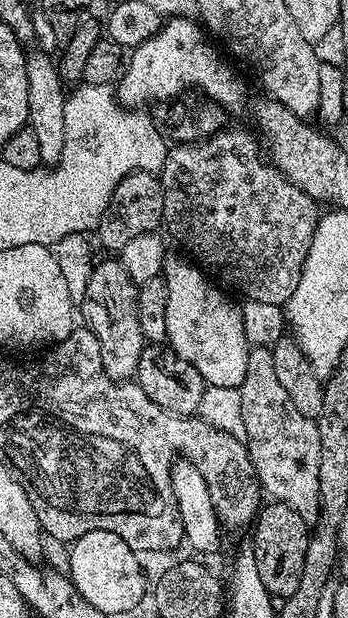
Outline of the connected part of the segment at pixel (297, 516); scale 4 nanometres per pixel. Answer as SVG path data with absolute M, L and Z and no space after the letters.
M275 500L261 505L256 516L254 529L251 531L252 543L250 549L254 556L254 564L258 564L258 577L262 584L266 584L266 592L273 599L283 600L290 596L290 592L298 589L302 580L302 572L306 568L306 544L310 533L308 522L301 511L290 508L285 502Z

